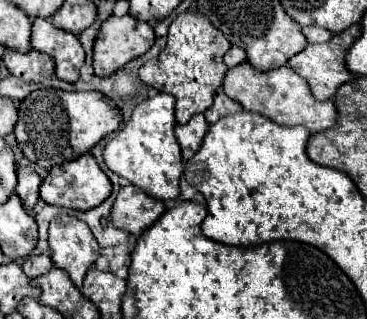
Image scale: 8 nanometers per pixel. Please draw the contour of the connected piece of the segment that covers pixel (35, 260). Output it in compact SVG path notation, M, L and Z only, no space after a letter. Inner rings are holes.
M30 255L22 263L22 271L26 273L28 279L34 279L34 277L48 273L52 267L54 265L52 265L52 259L48 255Z

